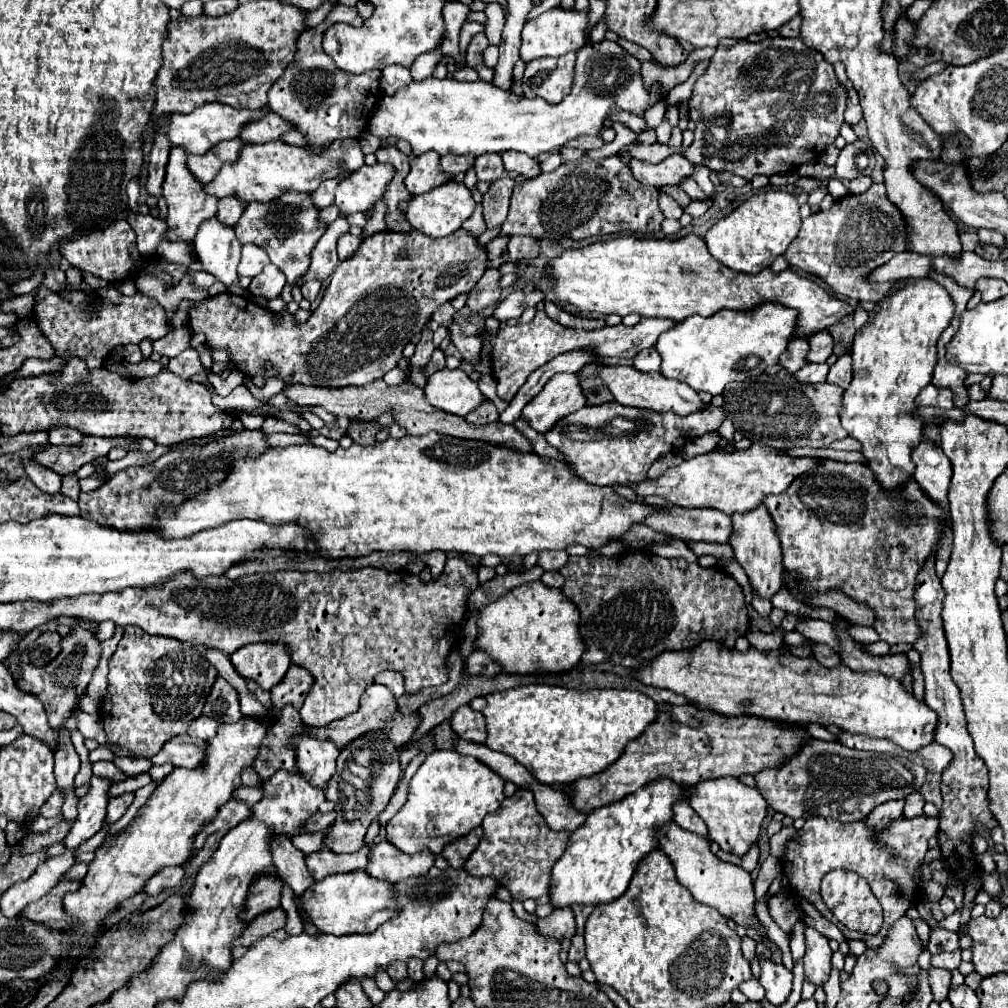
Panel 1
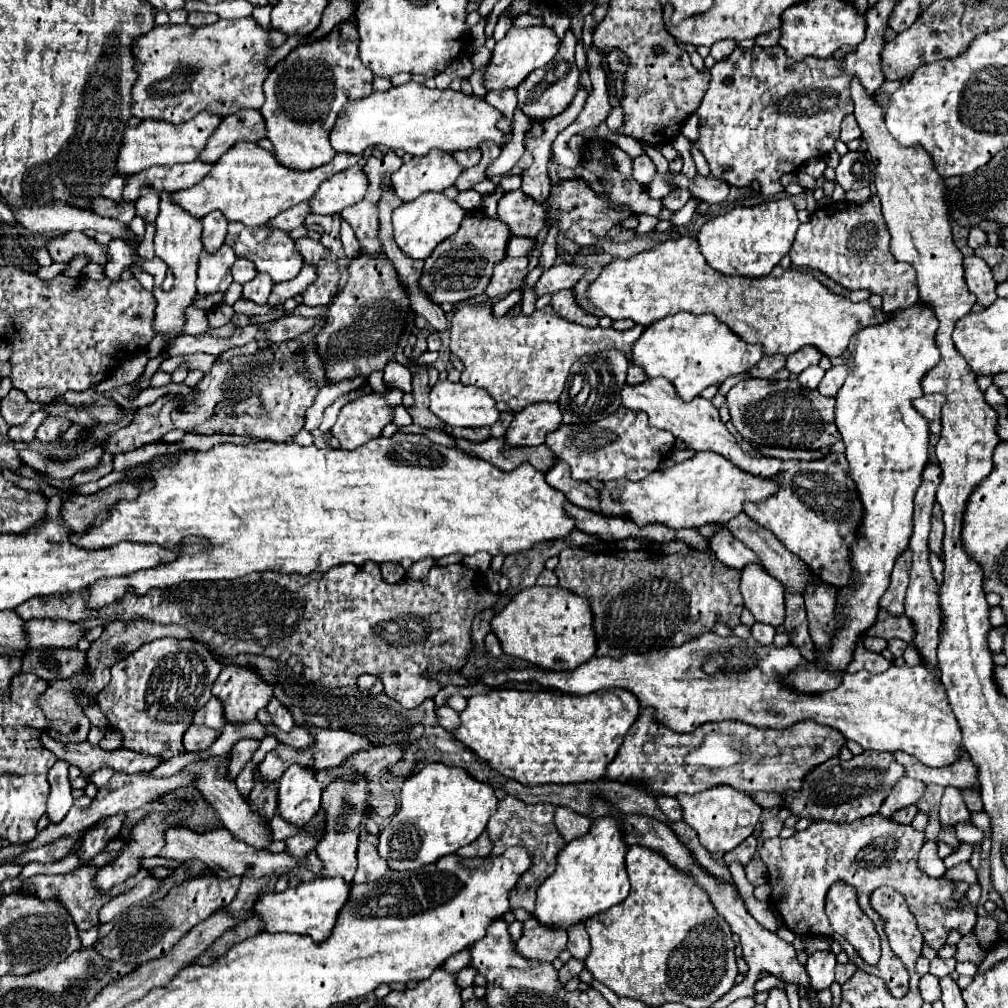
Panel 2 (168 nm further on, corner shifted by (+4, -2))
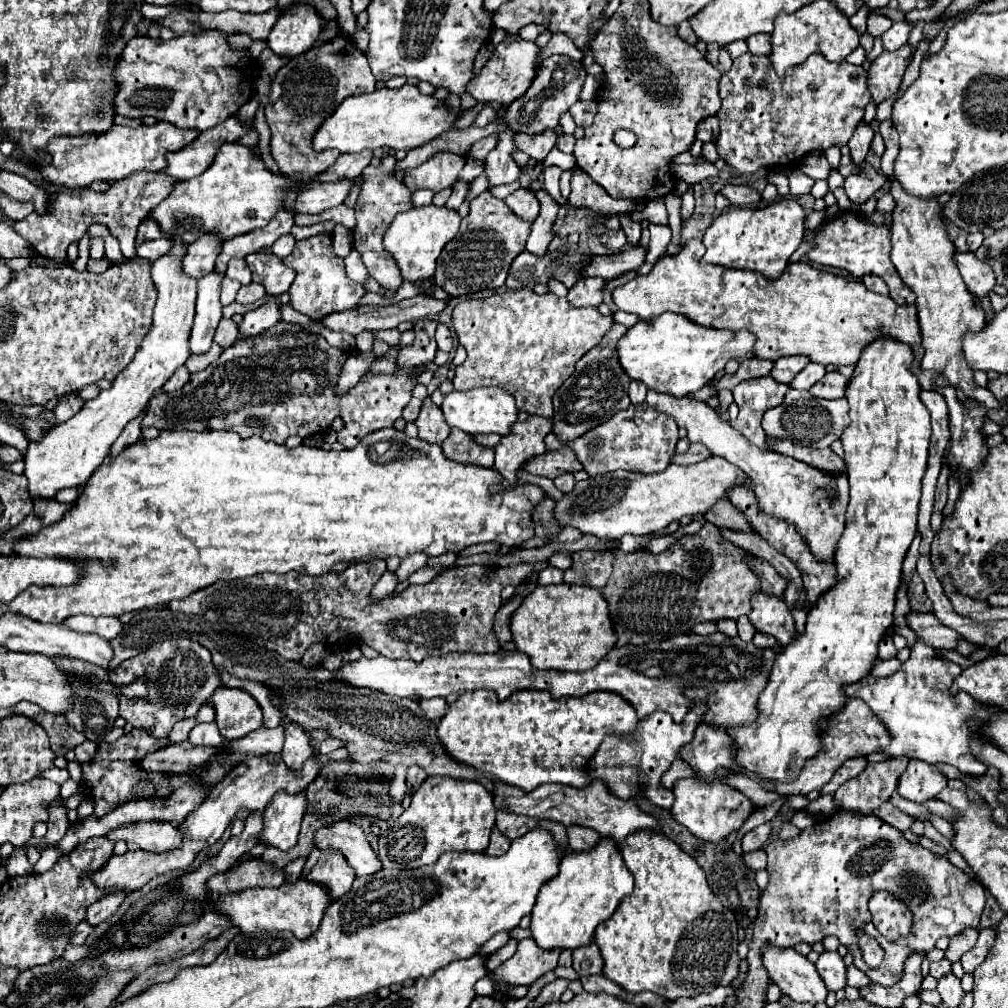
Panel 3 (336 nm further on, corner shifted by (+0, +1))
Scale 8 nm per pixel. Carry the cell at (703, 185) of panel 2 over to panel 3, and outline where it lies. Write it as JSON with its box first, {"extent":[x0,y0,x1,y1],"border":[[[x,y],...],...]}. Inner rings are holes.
{"extent":[721,184,761,206],"border":[[[727,184],[723,186],[721,194],[733,204],[733,206],[745,206],[745,204],[751,204],[755,200],[759,200],[761,196],[757,194],[757,190],[749,188],[749,186],[737,186],[737,184]],[[729,192],[731,192],[731,200],[729,200]]]}

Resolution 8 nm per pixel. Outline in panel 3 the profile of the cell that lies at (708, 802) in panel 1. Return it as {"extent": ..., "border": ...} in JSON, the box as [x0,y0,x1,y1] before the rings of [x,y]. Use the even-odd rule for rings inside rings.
{"extent":[671,778,755,842],"border":[[[683,778],[675,782],[673,794],[675,794],[675,804],[671,806],[673,818],[685,828],[689,828],[691,834],[707,842],[725,840],[731,832],[737,832],[755,810],[753,802],[743,792],[723,782],[701,782],[697,778]]]}

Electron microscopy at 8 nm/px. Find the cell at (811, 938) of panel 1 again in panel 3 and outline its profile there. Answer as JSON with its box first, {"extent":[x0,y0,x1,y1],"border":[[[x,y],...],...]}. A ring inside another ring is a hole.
{"extent":[815,952,847,990],"border":[[[823,952],[819,960],[815,962],[819,976],[823,978],[827,990],[843,990],[847,986],[845,982],[845,964],[839,952]]]}

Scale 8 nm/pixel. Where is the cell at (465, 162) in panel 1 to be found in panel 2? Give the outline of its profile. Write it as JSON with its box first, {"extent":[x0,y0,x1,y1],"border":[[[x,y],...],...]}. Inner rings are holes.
{"extent":[453,149,481,169],"border":[[[465,149],[465,151],[457,151],[453,153],[453,157],[457,159],[457,163],[467,169],[467,167],[475,167],[481,161],[481,151],[479,149]]]}

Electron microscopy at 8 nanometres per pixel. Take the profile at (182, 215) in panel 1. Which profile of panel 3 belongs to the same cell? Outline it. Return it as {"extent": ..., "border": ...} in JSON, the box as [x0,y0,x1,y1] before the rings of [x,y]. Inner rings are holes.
{"extent":[25,242,197,500],"border":[[[171,242],[171,246],[173,250],[169,250],[165,258],[159,258],[151,266],[151,278],[159,296],[153,312],[151,332],[143,338],[133,362],[115,378],[109,390],[101,390],[97,398],[87,400],[83,410],[71,420],[51,428],[41,442],[29,444],[25,454],[25,476],[29,480],[29,494],[33,500],[53,498],[61,488],[85,484],[97,466],[101,466],[125,424],[139,416],[147,402],[161,392],[163,384],[189,358],[189,330],[193,328],[195,316],[197,280],[189,278],[189,274],[181,270],[181,258],[187,250],[185,242]]]}

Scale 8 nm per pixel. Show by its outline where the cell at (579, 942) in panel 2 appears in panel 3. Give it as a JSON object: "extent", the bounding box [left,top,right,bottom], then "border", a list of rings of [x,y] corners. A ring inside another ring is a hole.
{"extent":[573,942,603,978],"border":[[[591,942],[589,946],[581,946],[573,950],[573,970],[583,978],[591,974],[601,974],[603,958],[599,954],[599,948]]]}

